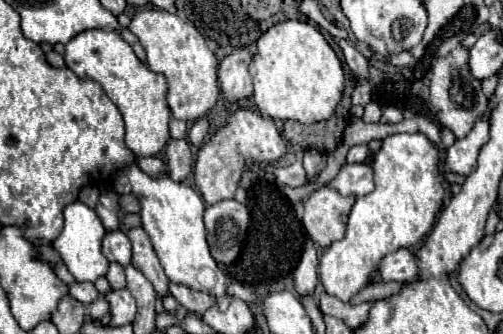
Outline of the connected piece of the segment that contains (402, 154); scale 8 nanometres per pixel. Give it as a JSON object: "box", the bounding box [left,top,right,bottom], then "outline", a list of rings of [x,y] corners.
{"box":[319,134,445,302],"outline":[[[391,134],[381,142],[381,150],[373,156],[375,190],[355,200],[349,212],[347,234],[339,242],[333,242],[319,260],[319,280],[323,282],[327,294],[343,302],[349,302],[359,290],[363,290],[373,282],[379,264],[387,254],[399,248],[413,248],[431,232],[437,214],[443,206],[443,194],[445,194],[443,180],[437,174],[437,156],[439,152],[435,144],[425,134]]]}

